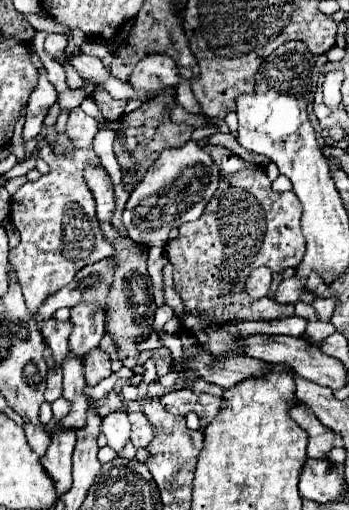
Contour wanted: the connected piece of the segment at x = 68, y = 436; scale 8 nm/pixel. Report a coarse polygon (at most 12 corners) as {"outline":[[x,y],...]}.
{"outline":[[55,426],[41,458],[57,494],[69,492],[75,430]]}

